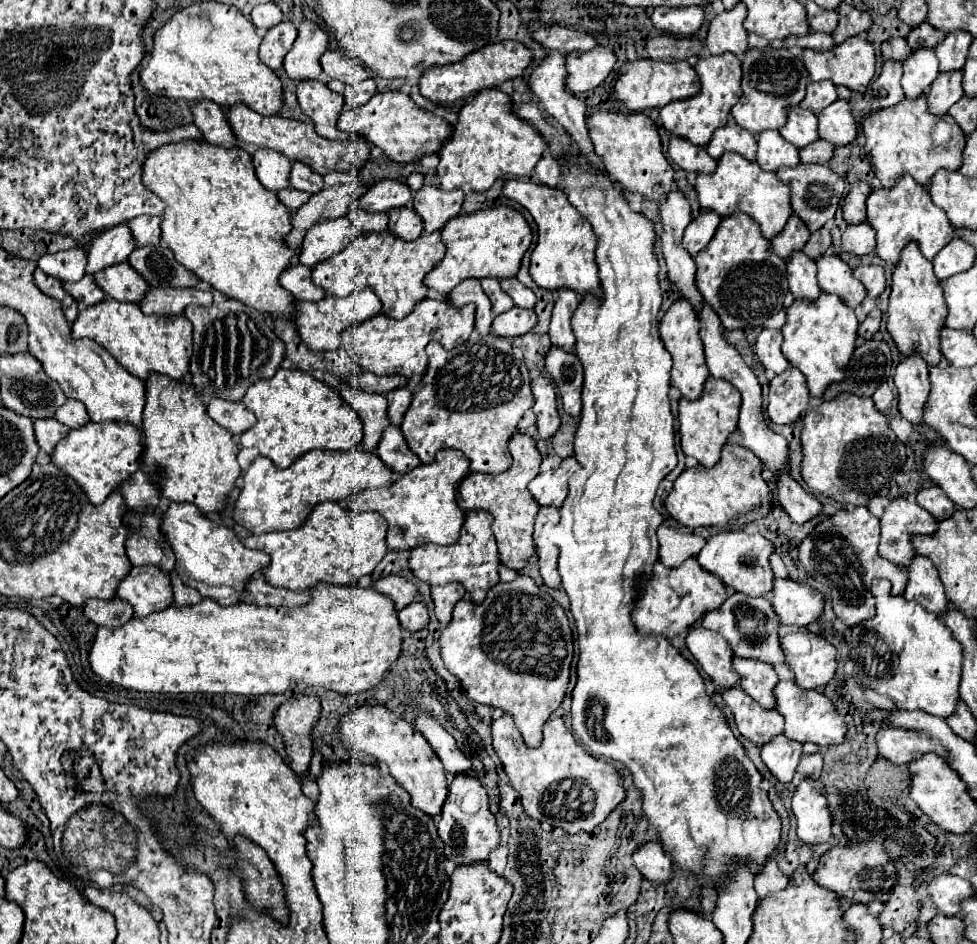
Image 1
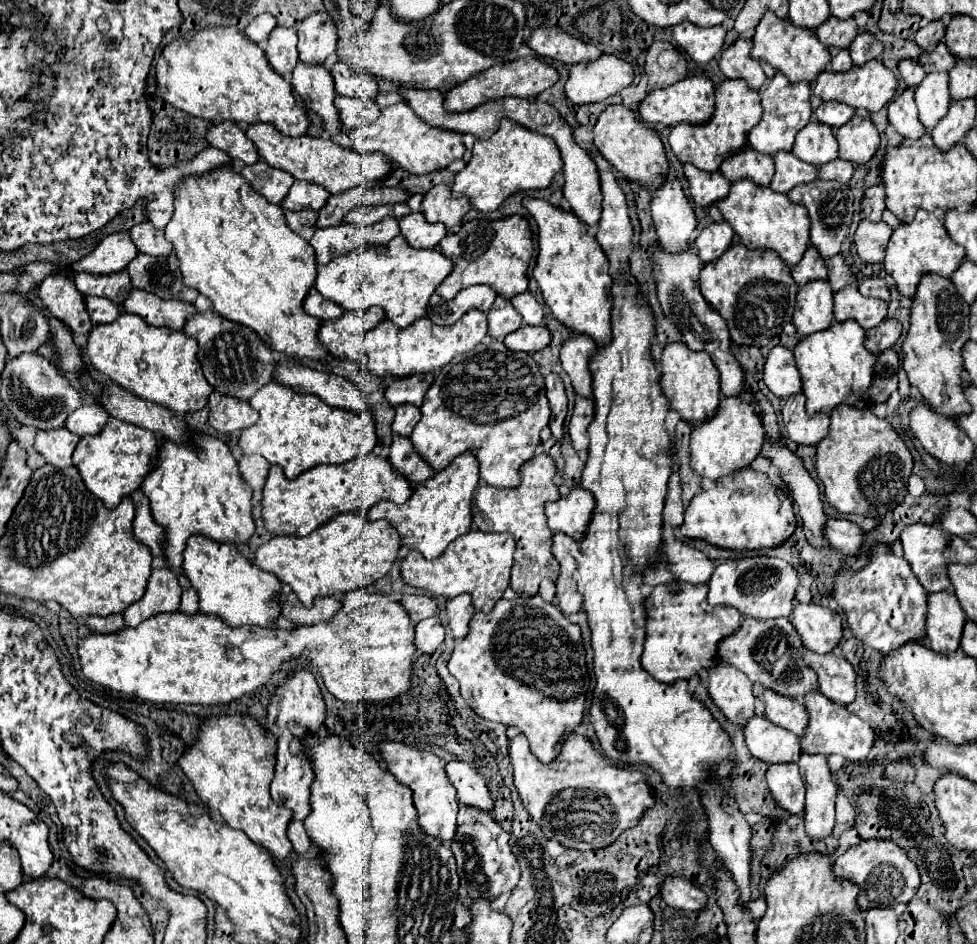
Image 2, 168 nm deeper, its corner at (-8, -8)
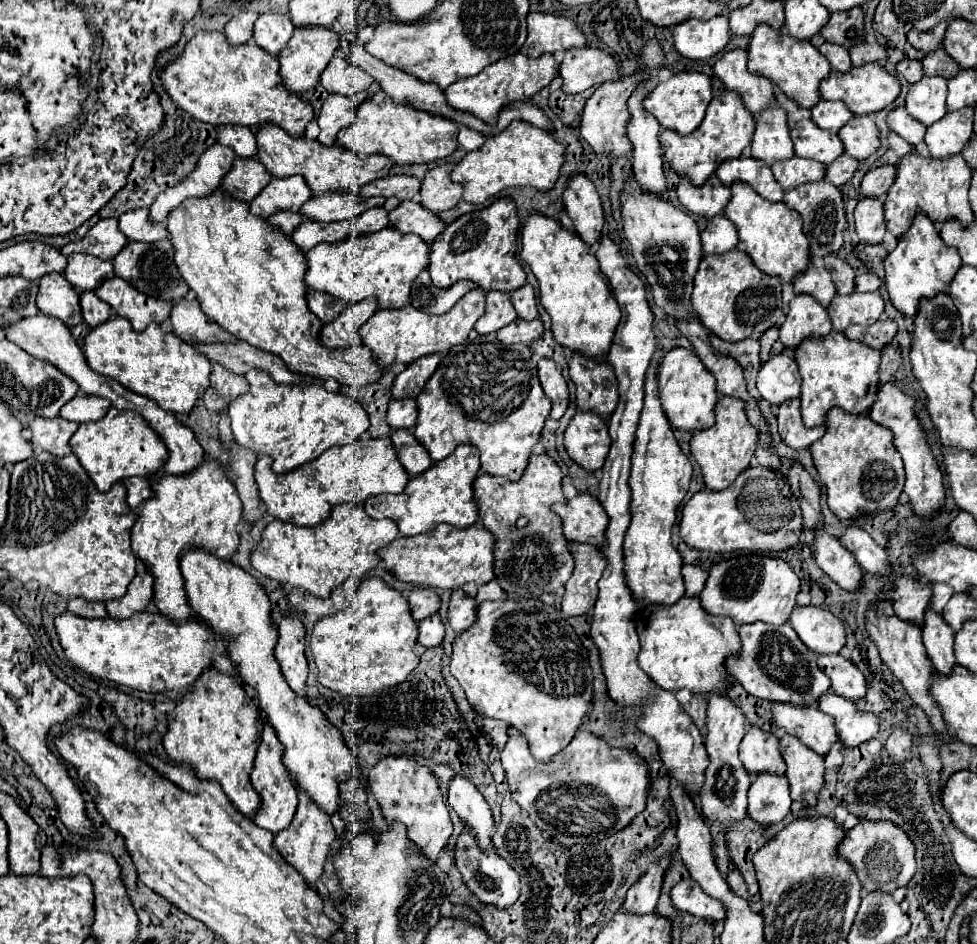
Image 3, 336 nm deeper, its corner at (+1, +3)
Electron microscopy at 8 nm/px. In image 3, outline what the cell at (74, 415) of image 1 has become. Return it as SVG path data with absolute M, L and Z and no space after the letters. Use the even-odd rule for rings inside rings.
M79 392L73 400L69 400L63 408L61 408L61 418L65 420L73 420L73 422L95 422L99 418L103 418L109 410L111 402L107 398L99 398L99 396L89 396Z

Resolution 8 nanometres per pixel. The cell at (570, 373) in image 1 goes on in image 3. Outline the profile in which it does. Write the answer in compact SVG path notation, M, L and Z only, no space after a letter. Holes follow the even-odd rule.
M577 410L569 426L565 428L563 438L567 454L577 464L587 468L589 472L595 472L603 466L611 440L607 434L607 422L595 412Z

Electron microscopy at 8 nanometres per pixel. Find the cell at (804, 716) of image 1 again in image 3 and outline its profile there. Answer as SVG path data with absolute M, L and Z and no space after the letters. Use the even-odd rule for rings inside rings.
M825 692L817 708L833 716L835 730L839 732L839 740L843 746L859 746L861 742L875 738L879 730L877 714L857 710L851 700L841 698L835 692Z

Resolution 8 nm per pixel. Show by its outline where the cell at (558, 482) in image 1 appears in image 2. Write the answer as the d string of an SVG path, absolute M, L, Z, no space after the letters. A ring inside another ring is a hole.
M572 489L568 497L560 497L560 501L550 503L546 507L548 527L554 533L564 533L572 539L584 539L588 525L592 521L596 501L586 489Z

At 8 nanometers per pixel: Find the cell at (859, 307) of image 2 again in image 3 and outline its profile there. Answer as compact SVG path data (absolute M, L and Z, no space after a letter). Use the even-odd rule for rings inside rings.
M879 292L867 294L835 294L831 300L831 308L827 308L833 330L843 332L849 324L873 324L883 314L883 298Z

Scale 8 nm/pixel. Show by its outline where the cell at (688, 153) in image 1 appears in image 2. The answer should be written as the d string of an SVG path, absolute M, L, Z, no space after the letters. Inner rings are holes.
M688 163L688 165L684 165L684 175L690 183L690 197L692 197L694 205L698 205L702 209L710 209L716 201L724 199L730 191L730 181L724 179L724 175L720 175L720 171L708 175Z

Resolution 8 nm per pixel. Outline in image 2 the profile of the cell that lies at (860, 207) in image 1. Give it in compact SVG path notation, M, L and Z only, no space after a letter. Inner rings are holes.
M874 185L874 187L868 187L866 193L864 193L864 199L862 199L862 213L860 217L862 219L872 219L872 221L880 221L882 219L882 211L886 209L884 205L886 201L886 193L884 193L884 185Z

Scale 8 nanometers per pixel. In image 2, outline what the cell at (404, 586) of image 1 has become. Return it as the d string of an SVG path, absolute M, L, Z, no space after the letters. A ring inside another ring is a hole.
M404 595L400 599L400 603L408 611L408 615L410 615L414 625L424 621L424 619L428 619L428 617L438 615L438 603L430 595Z

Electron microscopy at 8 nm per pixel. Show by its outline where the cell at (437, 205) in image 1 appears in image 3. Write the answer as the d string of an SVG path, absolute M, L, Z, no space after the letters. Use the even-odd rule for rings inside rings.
M443 164L425 174L419 196L421 196L423 208L427 208L429 212L439 214L439 212L451 210L459 204L463 186L451 182L451 178L449 178L451 170L453 170L453 164Z

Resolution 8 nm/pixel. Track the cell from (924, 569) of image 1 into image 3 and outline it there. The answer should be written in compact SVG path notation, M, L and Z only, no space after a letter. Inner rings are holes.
M929 606L923 620L923 644L935 670L939 670L941 674L951 672L951 668L955 666L953 640L955 632L947 626L943 616L935 612L933 606Z

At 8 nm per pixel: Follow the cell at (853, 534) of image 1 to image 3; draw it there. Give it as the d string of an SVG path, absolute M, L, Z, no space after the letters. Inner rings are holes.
M881 600L877 606L873 606L873 608L867 610L865 626L867 626L869 640L879 648L879 654L881 654L883 662L901 680L901 684L905 686L907 694L915 700L915 704L925 710L925 714L929 716L929 720L935 726L935 730L941 732L945 738L949 738L951 732L945 728L941 712L935 706L933 698L929 696L929 684L935 678L935 668L933 668L933 664L931 664L931 660L929 660L929 656L925 652L925 646L921 642L921 626L915 624L915 622L909 622L909 620L901 620L895 614L891 614L891 616L885 614L885 600Z

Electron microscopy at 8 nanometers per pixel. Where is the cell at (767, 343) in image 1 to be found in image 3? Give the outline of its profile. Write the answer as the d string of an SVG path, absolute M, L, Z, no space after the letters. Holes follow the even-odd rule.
M781 352L763 362L757 376L757 390L765 400L771 404L781 404L789 398L799 396L799 388L801 376L793 356Z

